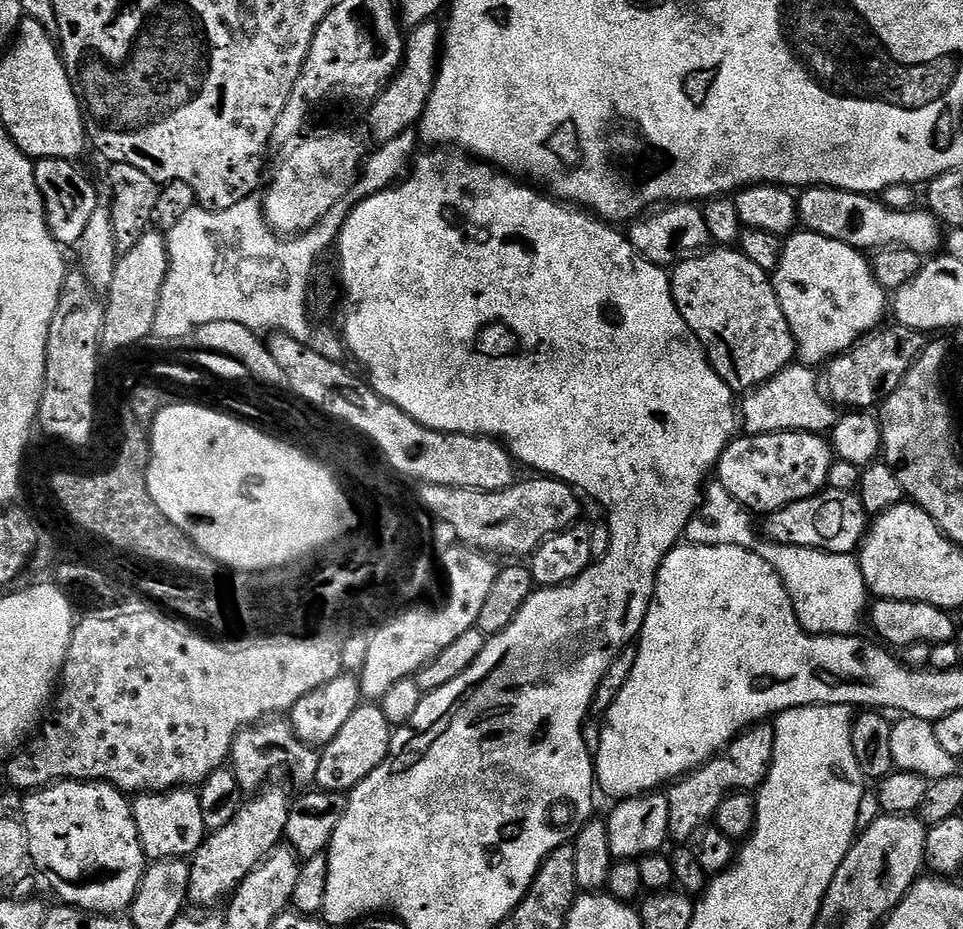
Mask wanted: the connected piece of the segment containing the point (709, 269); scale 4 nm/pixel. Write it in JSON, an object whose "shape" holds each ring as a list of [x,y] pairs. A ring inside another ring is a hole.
{"shape":[[[716,246],[689,256],[671,269],[670,279],[674,302],[682,318],[686,318],[690,330],[704,347],[710,366],[737,393],[747,393],[793,363],[796,343],[786,322],[786,314],[782,314],[780,309],[778,294],[774,290],[769,273],[755,265],[740,250],[732,246]]]}

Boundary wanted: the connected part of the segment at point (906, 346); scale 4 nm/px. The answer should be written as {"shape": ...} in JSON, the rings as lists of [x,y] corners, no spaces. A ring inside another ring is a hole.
{"shape":[[[893,323],[892,328],[888,327],[881,326],[876,331],[869,332],[867,336],[861,336],[851,350],[828,361],[826,365],[828,373],[823,373],[822,380],[826,385],[826,395],[833,404],[844,410],[872,410],[900,385],[912,363],[920,356],[920,351],[926,343],[926,336],[925,333],[915,332],[897,323]]]}

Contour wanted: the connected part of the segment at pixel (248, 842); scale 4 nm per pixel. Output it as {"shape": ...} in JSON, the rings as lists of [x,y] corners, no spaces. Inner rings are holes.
{"shape":[[[265,786],[259,792],[249,795],[240,808],[226,822],[226,826],[209,831],[202,846],[190,857],[190,886],[188,899],[193,905],[211,908],[231,897],[236,888],[258,866],[261,860],[284,840],[286,818],[290,807],[290,796],[280,788]]]}

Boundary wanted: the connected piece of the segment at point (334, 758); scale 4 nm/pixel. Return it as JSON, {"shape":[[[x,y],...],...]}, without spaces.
{"shape":[[[361,703],[360,708],[354,710],[354,714],[350,714],[350,718],[343,723],[342,730],[338,730],[334,740],[319,749],[320,761],[315,787],[322,792],[351,793],[366,777],[374,774],[378,766],[382,766],[390,750],[393,731],[393,725],[386,722],[386,714],[382,714],[379,703]]]}

